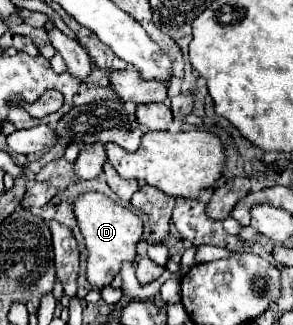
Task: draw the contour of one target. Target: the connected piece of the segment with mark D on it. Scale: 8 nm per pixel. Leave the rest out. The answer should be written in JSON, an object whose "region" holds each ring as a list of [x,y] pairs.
{"region":[[[82,193],[74,201],[74,215],[78,219],[78,227],[88,251],[86,279],[96,289],[102,289],[110,285],[112,279],[120,273],[122,261],[136,259],[136,243],[142,235],[142,219],[134,211],[116,205],[102,193]]]}

